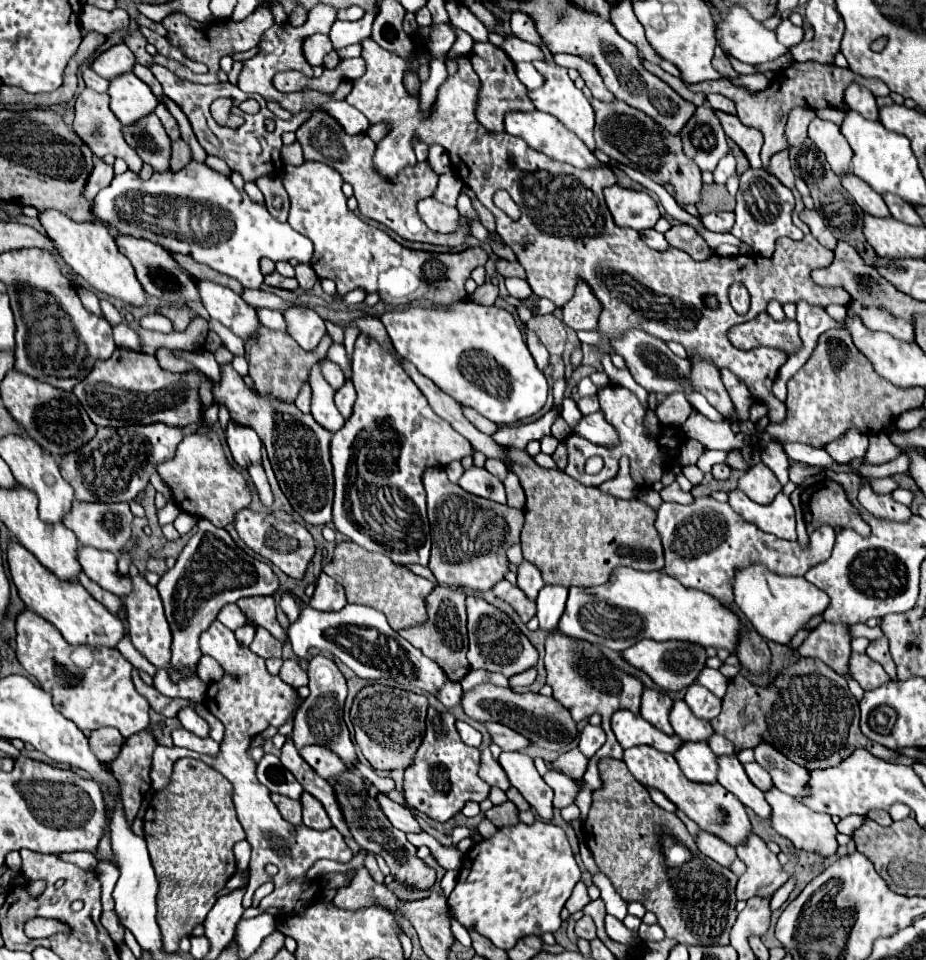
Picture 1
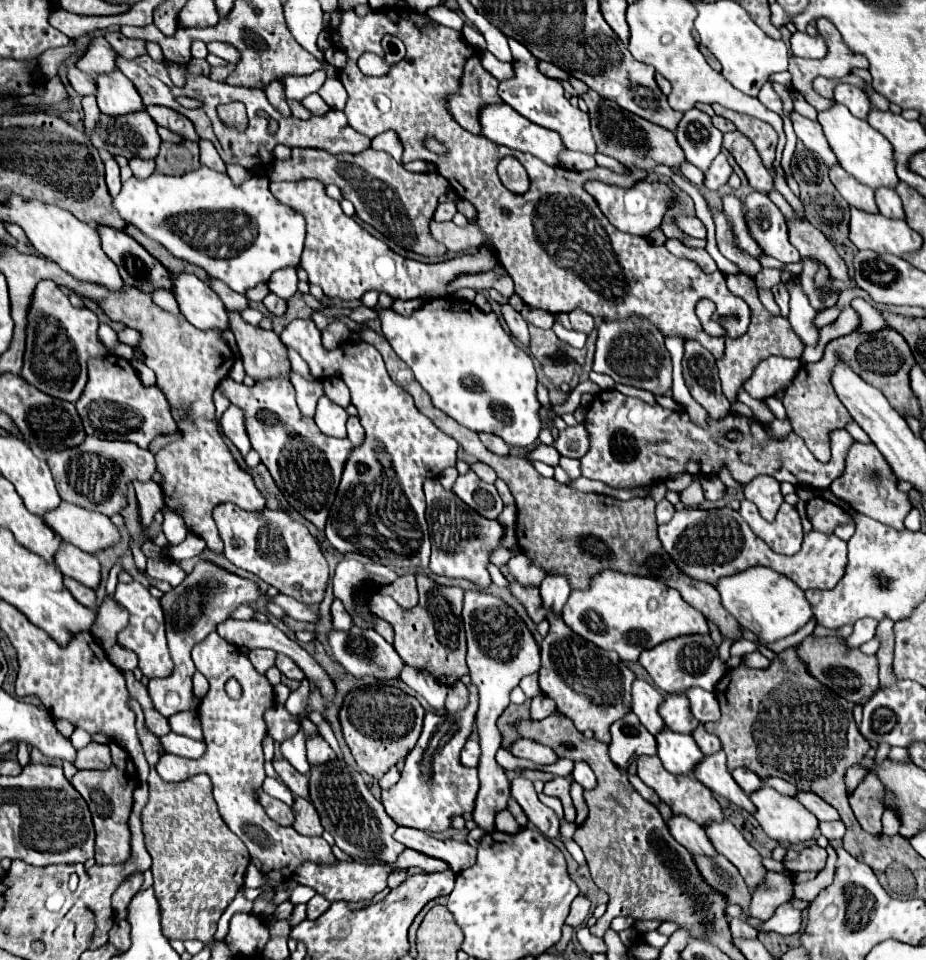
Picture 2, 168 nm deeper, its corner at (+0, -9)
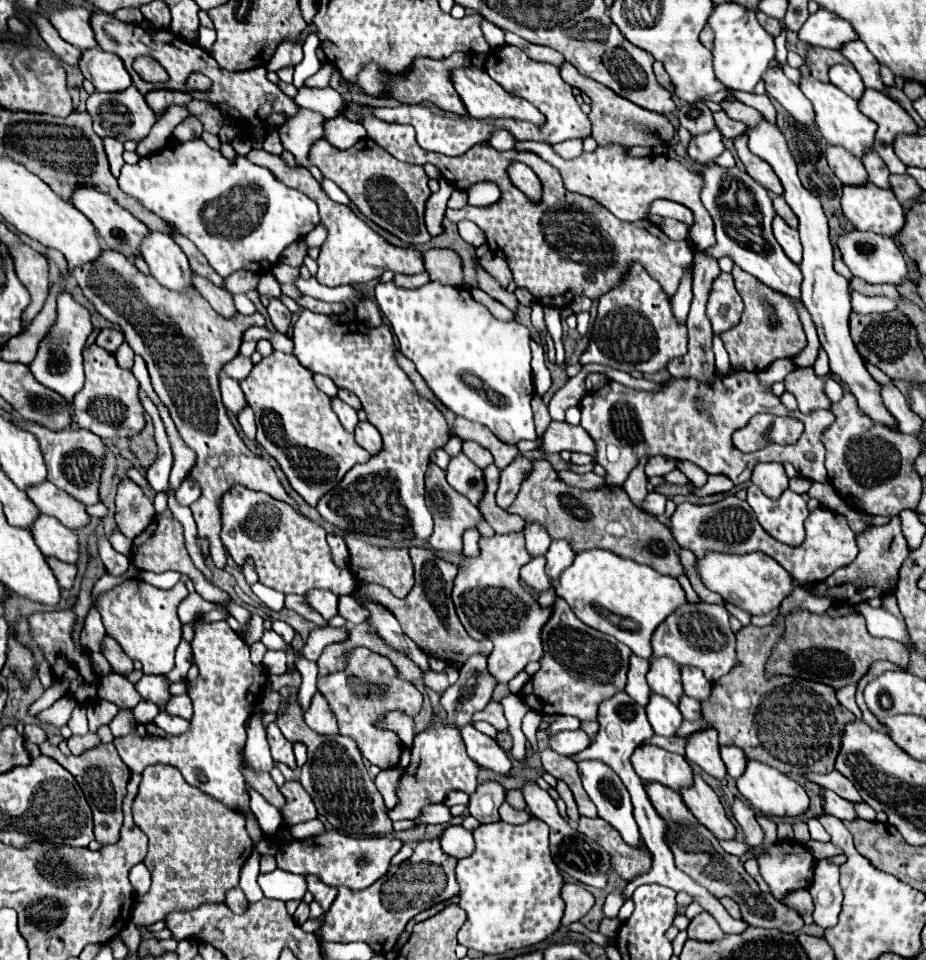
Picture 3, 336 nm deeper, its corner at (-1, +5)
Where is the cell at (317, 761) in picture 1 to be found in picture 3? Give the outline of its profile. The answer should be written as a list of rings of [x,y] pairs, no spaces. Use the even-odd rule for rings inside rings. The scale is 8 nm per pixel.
[[[316,692],[312,696],[310,708],[304,712],[304,720],[318,734],[336,734],[338,732],[336,716],[320,692]]]

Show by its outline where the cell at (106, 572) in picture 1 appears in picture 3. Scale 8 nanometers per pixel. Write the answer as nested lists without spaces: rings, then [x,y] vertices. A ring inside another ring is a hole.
[[[40,514],[32,526],[30,532],[42,550],[44,556],[54,556],[62,562],[74,564],[78,560],[78,538],[74,530],[60,524],[56,518]]]

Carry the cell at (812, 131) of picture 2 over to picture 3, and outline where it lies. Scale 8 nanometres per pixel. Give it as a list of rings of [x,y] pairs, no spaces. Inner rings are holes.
[[[768,68],[762,76],[766,92],[776,98],[800,124],[814,122],[814,110],[810,108],[810,100],[800,92],[800,88],[790,82],[780,68]]]

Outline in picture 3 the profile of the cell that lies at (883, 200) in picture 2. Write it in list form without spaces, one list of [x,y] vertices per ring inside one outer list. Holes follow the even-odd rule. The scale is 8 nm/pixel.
[[[866,148],[864,156],[862,156],[862,164],[868,172],[870,182],[874,182],[878,188],[890,188],[890,184],[888,184],[890,172],[888,172],[886,164],[882,162],[882,158],[872,148]]]

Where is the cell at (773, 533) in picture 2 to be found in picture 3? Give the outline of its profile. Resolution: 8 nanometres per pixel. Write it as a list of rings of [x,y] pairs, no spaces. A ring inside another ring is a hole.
[[[750,486],[748,504],[762,528],[772,538],[790,546],[798,546],[804,542],[804,520],[808,518],[808,508],[800,494],[786,490],[778,500],[772,500],[766,498],[758,486]]]

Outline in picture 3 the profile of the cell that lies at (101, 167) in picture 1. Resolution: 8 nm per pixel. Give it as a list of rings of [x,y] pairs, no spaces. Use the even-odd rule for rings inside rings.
[[[106,138],[104,140],[104,148],[106,148],[106,154],[108,154],[108,162],[110,162],[112,174],[120,176],[120,168],[124,166],[124,160],[122,160],[124,146],[122,146],[122,142],[118,142],[114,138]]]

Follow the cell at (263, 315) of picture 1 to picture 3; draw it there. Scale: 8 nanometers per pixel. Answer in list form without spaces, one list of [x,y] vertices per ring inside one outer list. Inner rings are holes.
[[[240,294],[240,296],[234,296],[234,306],[236,306],[236,310],[240,312],[240,314],[254,314],[256,312],[256,308],[254,308],[254,304],[244,296],[244,294]]]

